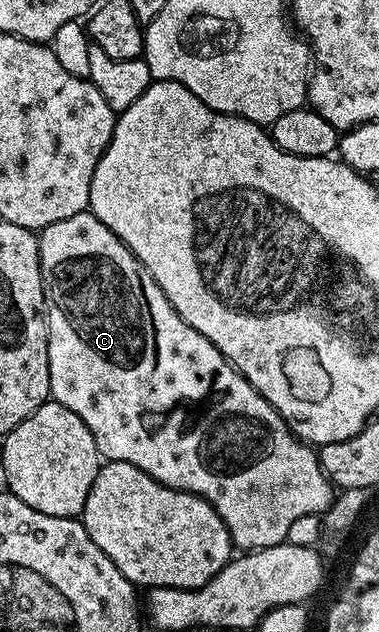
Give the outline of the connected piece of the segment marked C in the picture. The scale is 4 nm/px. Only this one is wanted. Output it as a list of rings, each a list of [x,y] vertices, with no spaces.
[[[87,211],[72,215],[72,219],[52,223],[38,233],[38,250],[42,286],[46,296],[50,395],[53,400],[68,407],[68,411],[84,419],[84,427],[92,431],[92,439],[96,439],[98,452],[106,461],[127,461],[132,463],[132,467],[140,467],[140,471],[152,475],[152,479],[156,479],[162,485],[202,497],[214,508],[216,515],[224,519],[230,532],[230,540],[242,551],[267,549],[283,544],[289,538],[286,536],[289,535],[290,528],[297,521],[302,521],[313,513],[321,515],[329,509],[330,502],[336,496],[336,489],[322,470],[317,452],[307,442],[294,436],[290,426],[275,411],[272,403],[268,403],[268,399],[264,399],[264,395],[260,395],[256,387],[248,383],[245,375],[238,372],[207,337],[200,335],[200,331],[196,331],[188,323],[184,323],[184,319],[180,319],[180,315],[174,310],[154,276],[146,269],[146,264],[111,229],[104,227],[99,217]]]

